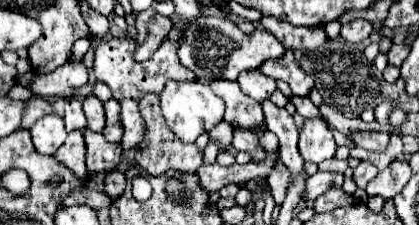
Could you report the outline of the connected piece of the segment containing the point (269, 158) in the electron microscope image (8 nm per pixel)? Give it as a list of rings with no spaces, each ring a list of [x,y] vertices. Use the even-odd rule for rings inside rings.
[[[266,155],[264,163],[246,163],[246,165],[238,165],[234,163],[232,167],[222,167],[218,163],[214,165],[202,165],[198,169],[198,179],[200,179],[200,187],[206,193],[216,193],[220,191],[226,183],[242,183],[242,181],[250,181],[250,179],[266,179],[270,175],[274,167],[274,155]]]

